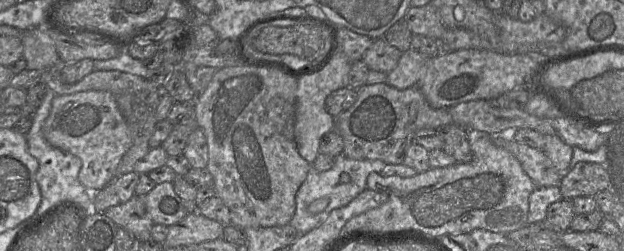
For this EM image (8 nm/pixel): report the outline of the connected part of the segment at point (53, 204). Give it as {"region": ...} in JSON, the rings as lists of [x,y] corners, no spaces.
{"region":[[[47,86],[47,92],[41,106],[37,109],[30,131],[25,135],[29,153],[37,159],[39,168],[36,180],[41,189],[42,199],[33,221],[40,221],[50,213],[61,208],[73,208],[85,214],[87,217],[92,209],[92,192],[86,189],[79,181],[78,175],[82,167],[82,161],[77,156],[64,152],[48,143],[43,135],[43,125],[48,118],[55,92]]]}

